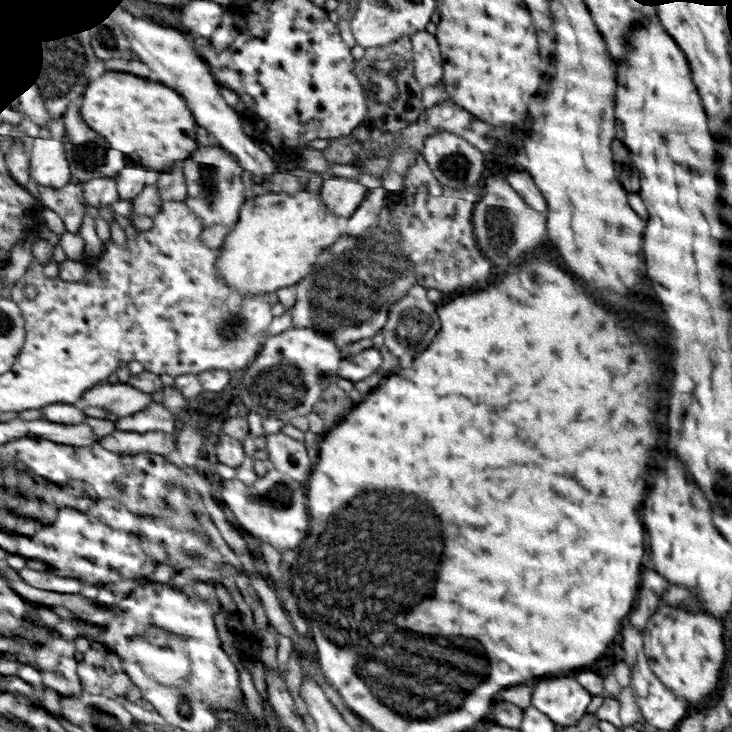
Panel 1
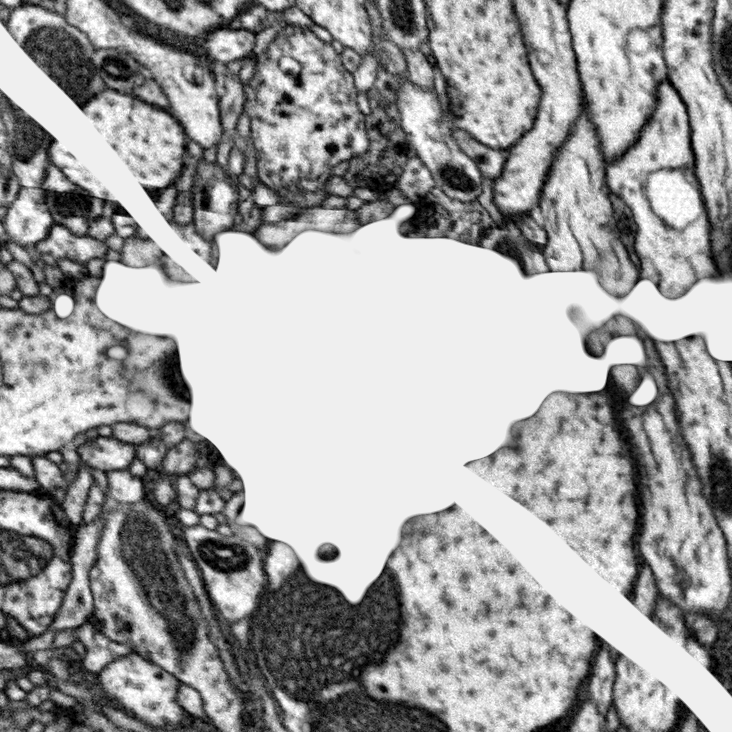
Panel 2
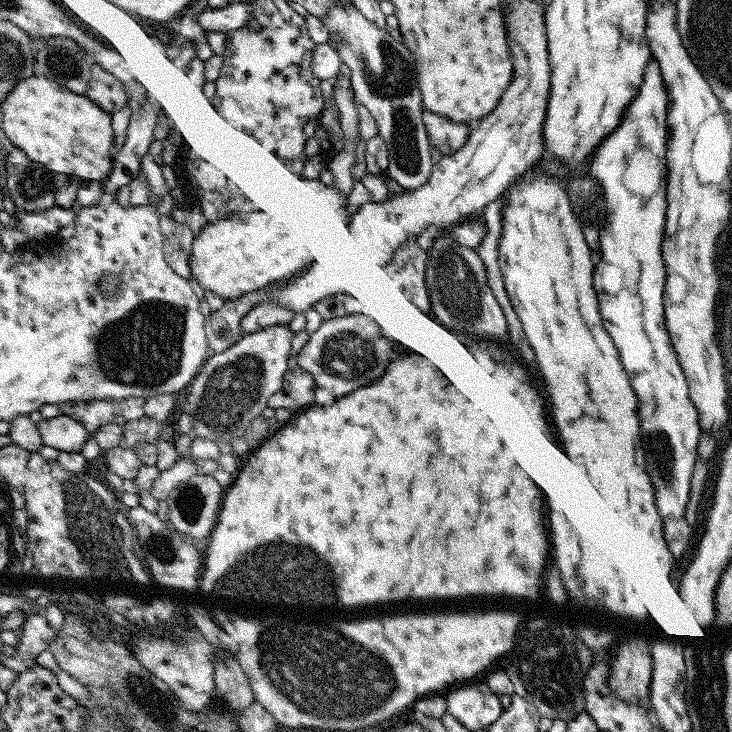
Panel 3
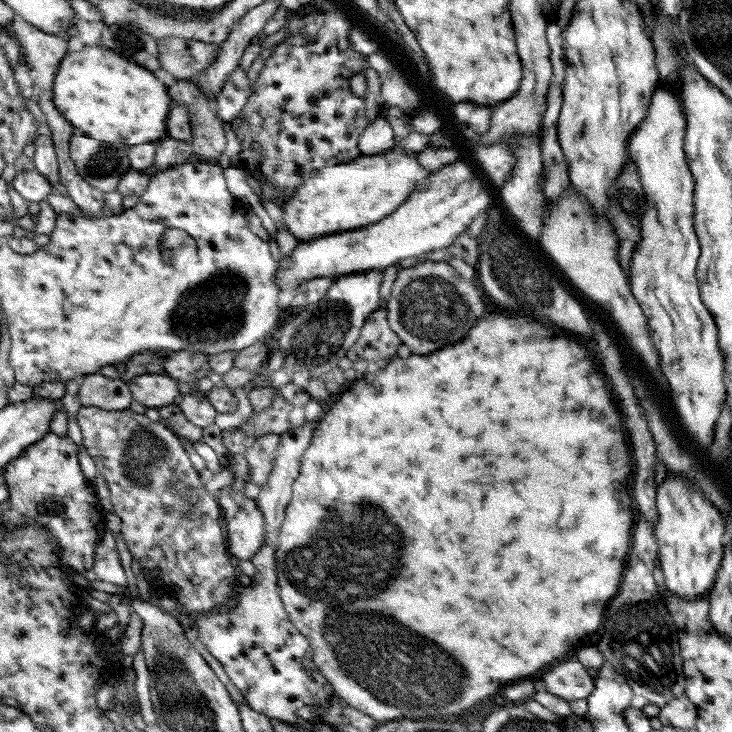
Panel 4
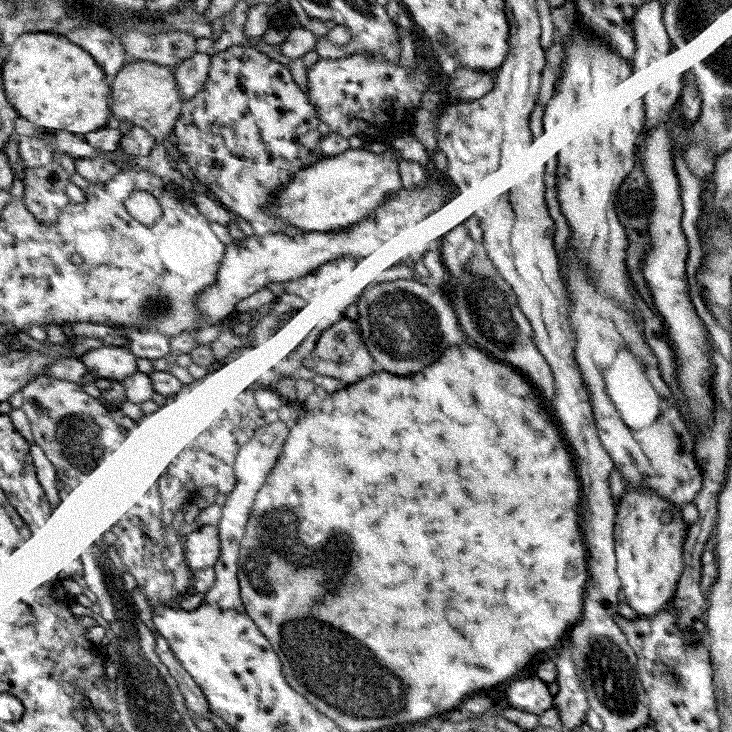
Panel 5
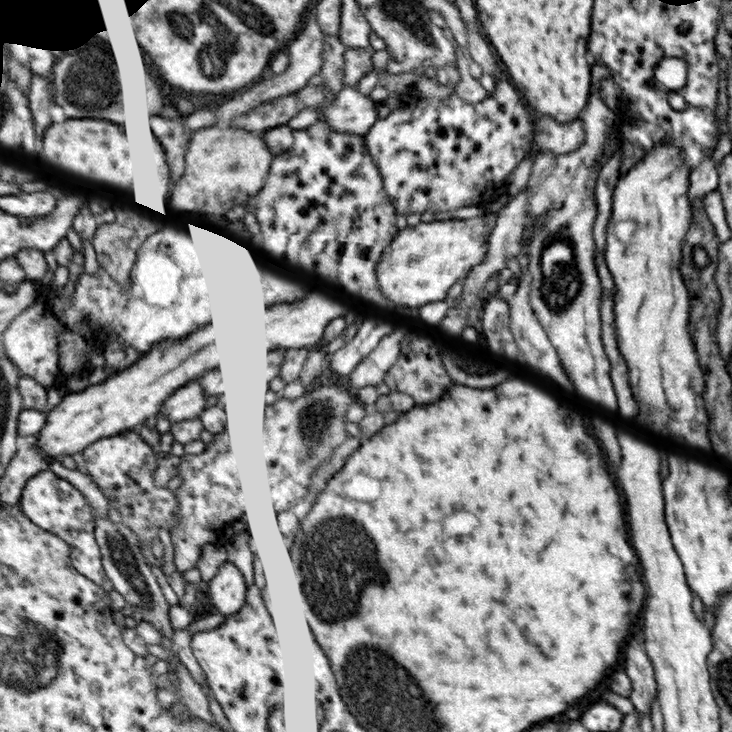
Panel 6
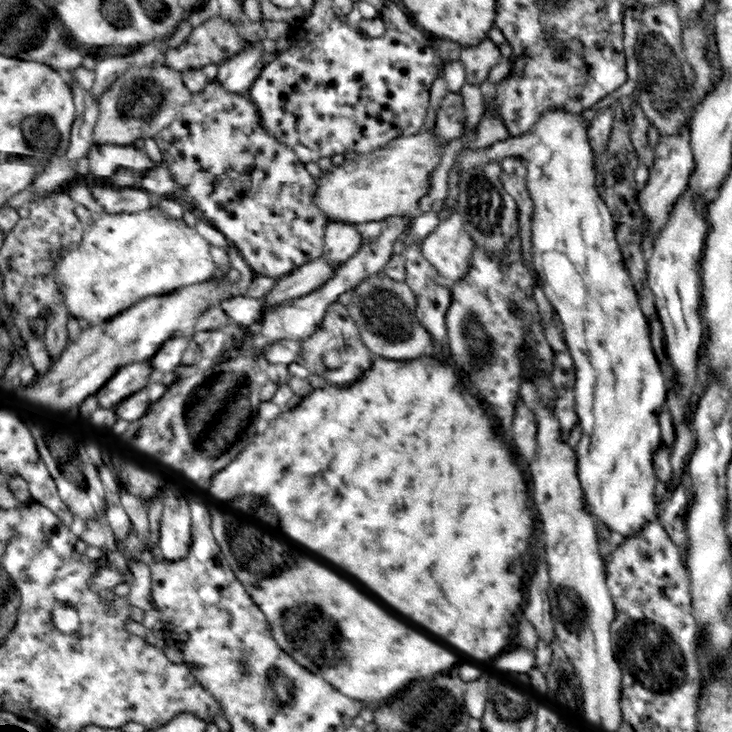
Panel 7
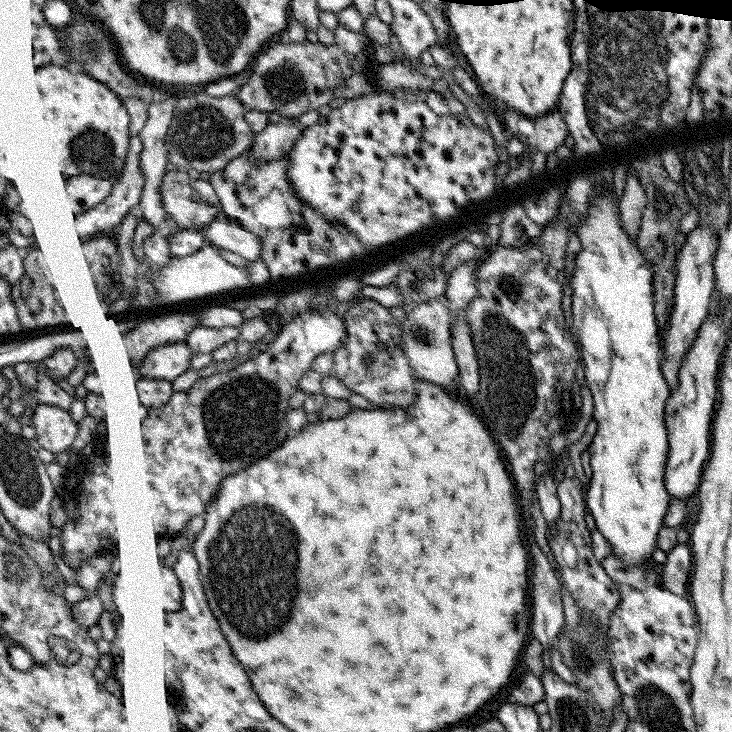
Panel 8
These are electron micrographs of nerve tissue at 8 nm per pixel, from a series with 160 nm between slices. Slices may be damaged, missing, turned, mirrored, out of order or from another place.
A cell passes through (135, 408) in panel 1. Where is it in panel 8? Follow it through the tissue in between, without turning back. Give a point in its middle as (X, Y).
(169, 362)

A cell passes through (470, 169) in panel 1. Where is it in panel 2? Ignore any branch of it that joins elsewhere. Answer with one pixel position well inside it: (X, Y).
(455, 174)

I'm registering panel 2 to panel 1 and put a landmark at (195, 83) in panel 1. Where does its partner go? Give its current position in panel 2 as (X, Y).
(202, 111)

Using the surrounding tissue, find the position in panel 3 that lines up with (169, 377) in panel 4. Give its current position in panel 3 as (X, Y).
(88, 417)

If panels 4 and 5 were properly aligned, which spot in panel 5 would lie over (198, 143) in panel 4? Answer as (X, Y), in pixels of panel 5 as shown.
(152, 136)

